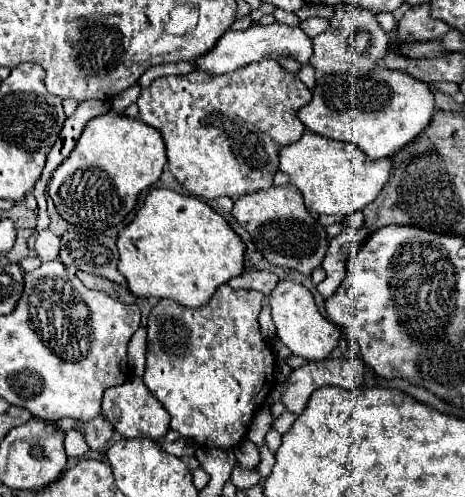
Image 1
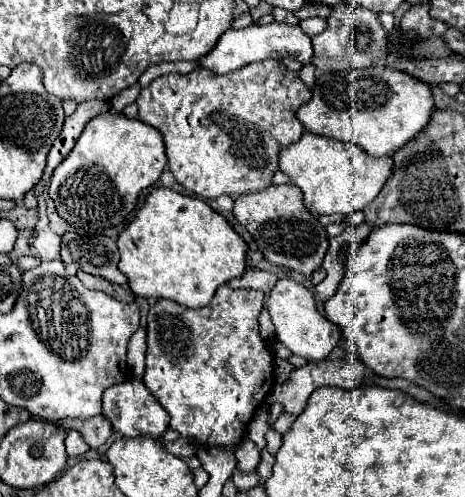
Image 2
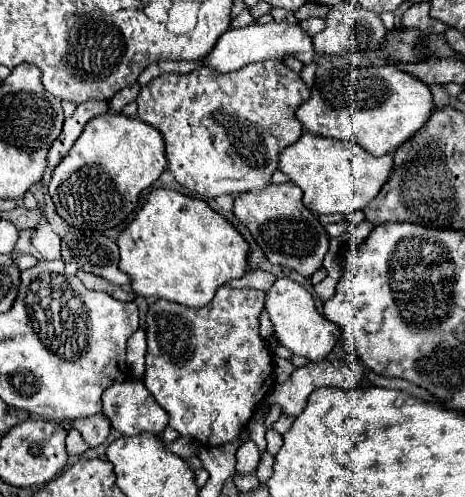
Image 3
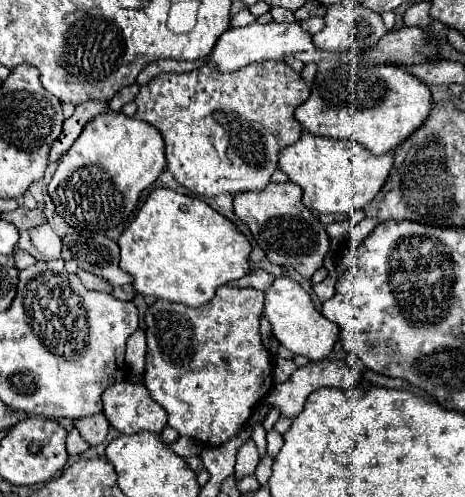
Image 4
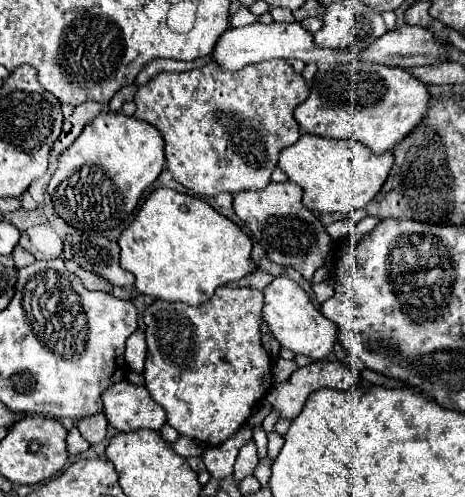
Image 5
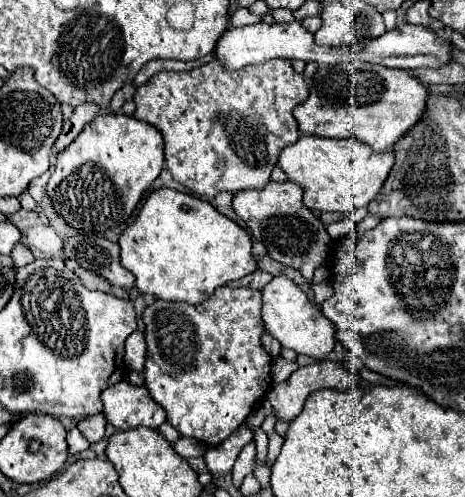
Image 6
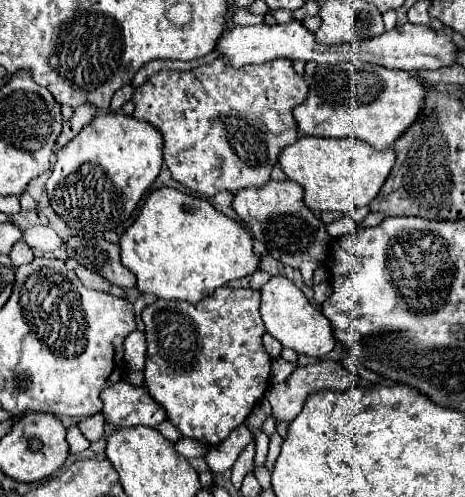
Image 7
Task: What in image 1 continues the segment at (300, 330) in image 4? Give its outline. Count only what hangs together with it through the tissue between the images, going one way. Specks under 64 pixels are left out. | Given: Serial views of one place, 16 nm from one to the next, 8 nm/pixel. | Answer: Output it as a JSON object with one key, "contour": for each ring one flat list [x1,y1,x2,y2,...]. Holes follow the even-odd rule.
{"contour":[[280,280,274,292,268,296,268,304,272,308,272,320,276,324,276,334,292,350,292,354,302,356,306,360,324,360,338,346,338,340,340,340,338,328,320,314,312,292,304,288,302,284]]}

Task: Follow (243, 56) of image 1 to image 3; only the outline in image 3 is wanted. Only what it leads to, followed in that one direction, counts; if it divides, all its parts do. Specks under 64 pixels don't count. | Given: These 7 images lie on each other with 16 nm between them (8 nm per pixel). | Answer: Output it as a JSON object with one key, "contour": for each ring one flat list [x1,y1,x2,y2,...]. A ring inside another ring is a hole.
{"contour":[[270,22,270,24,250,24,246,28,230,28,226,30,220,40,216,42,216,46,212,48,212,52,202,58,202,64,206,68,212,68,216,72,234,72,240,70,242,66,248,66,252,62,260,62,260,60,282,60,286,56,294,56,296,60,300,60,302,64,310,64,312,60,316,60,316,52,312,48,312,38,298,26,298,24,286,24,286,22]]}

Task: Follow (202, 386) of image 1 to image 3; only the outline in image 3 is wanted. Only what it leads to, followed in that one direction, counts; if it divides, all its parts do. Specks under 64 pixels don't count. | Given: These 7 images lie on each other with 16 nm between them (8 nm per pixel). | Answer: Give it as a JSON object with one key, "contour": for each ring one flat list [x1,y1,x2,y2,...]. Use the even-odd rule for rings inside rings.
{"contour":[[220,286,210,304,188,308,170,300,158,300,146,316,148,352,144,384,170,416,170,428,202,446,226,446,246,430,256,406,274,388,274,358,258,332,258,316,264,308,264,292]]}

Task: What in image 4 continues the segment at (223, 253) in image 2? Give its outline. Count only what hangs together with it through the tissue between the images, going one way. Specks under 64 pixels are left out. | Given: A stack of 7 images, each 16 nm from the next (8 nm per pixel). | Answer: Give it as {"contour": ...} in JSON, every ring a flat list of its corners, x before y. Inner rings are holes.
{"contour":[[170,188,150,192,138,218,120,234,120,268,132,276,136,294,164,298,186,306,204,306,218,286,242,278,248,270,250,242,204,200]]}

